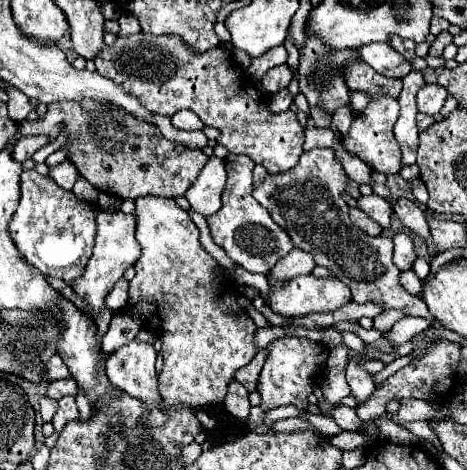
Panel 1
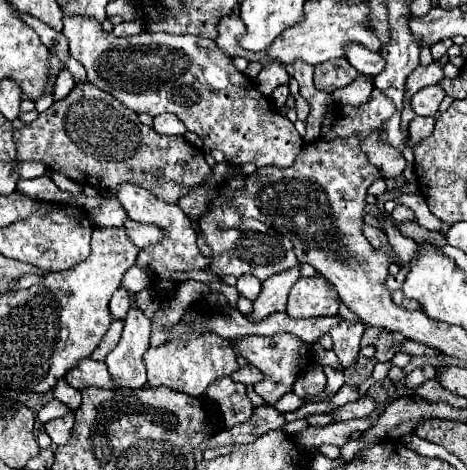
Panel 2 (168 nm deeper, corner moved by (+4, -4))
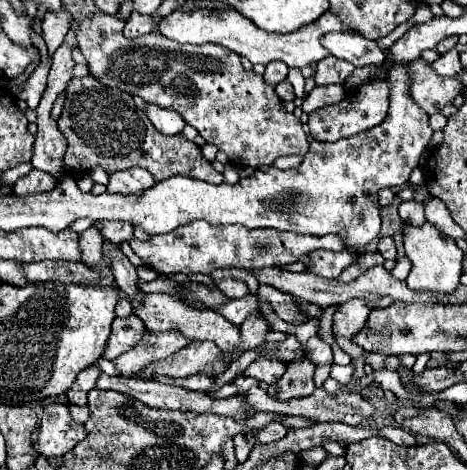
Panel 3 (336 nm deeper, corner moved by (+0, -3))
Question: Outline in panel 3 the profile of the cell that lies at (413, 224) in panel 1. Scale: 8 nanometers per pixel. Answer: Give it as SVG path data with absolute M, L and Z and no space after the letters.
M403 201L399 205L399 217L413 225L413 227L421 227L421 223L425 223L425 217L423 217L423 205L417 203L417 201Z

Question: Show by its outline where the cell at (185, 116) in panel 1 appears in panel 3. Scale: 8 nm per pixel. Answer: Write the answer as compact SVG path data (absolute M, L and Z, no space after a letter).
M147 105L145 113L151 119L151 123L157 127L157 131L161 131L163 135L177 135L185 127L185 121L173 109L161 109L157 105Z

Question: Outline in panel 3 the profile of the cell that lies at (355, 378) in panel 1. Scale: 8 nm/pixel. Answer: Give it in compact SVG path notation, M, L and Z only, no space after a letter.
M351 299L349 303L339 305L333 315L333 335L355 343L355 335L365 327L369 311L371 307L361 299Z

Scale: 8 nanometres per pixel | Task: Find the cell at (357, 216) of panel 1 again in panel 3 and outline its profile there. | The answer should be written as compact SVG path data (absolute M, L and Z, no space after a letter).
M381 237L379 241L379 253L385 257L385 259L397 259L397 249L395 249L395 243L391 237Z

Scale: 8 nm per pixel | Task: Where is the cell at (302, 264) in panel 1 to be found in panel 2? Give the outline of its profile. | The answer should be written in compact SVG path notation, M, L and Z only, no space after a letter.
M297 266L265 280L263 290L253 300L253 310L247 314L247 318L253 322L259 322L259 320L267 318L271 312L285 312L289 290L297 280L299 280L299 268Z

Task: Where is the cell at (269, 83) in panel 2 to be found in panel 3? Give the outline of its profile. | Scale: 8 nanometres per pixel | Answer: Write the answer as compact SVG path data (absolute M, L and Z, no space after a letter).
M271 61L271 63L267 65L265 73L263 73L263 79L265 79L265 83L271 83L271 85L275 87L277 83L281 83L281 81L287 79L287 73L289 73L289 67L287 67L285 63L281 63L281 61Z

